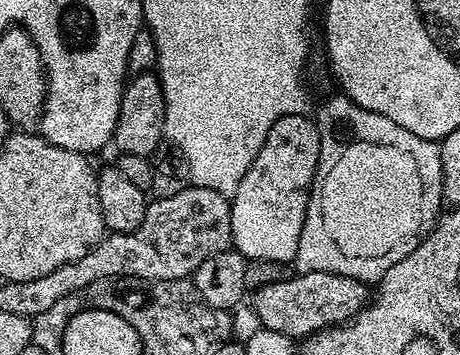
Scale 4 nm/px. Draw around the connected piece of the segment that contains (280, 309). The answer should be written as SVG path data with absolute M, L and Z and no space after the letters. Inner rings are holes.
M319 269L313 271L306 271L303 272L301 275L302 277L286 277L283 281L270 281L267 283L266 286L263 287L262 290L259 291L258 294L254 297L254 309L252 305L252 313L258 316L257 324L264 329L271 329L272 331L276 331L277 333L282 333L288 338L291 339L304 339L308 337L312 333L318 333L321 329L328 329L336 325L341 325L357 315L357 313L362 310L362 308L367 304L368 301L368 293L366 297L366 289L367 286L363 284L363 282L357 281L354 277L345 277L344 275L340 275L338 272L336 273L325 273L324 271L320 271Z

